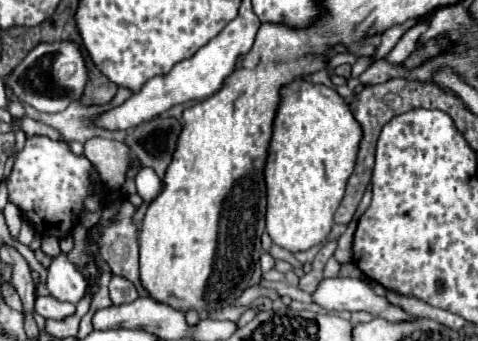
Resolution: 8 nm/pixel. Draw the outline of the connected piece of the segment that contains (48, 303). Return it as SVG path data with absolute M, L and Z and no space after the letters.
M40 296L36 298L36 304L34 304L34 310L44 316L44 318L54 318L54 320L64 320L68 316L72 316L76 312L76 306L70 304L70 302L60 302L52 296Z

